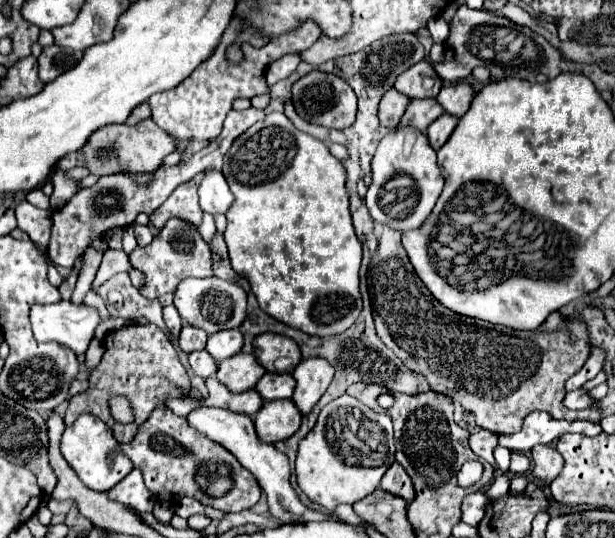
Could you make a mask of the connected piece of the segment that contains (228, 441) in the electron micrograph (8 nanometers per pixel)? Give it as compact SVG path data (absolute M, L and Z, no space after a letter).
M202 406L194 412L188 414L188 422L192 428L196 428L198 432L202 432L204 436L212 438L214 442L218 442L220 446L224 446L228 452L232 452L236 456L236 460L254 474L254 478L258 480L260 488L266 492L266 500L268 502L278 502L282 506L280 512L280 520L286 522L310 522L310 520L338 520L334 514L326 514L326 512L316 512L306 508L298 494L294 492L292 484L290 484L290 464L288 464L288 456L282 454L274 444L262 442L256 436L254 430L254 422L250 416L246 414L236 414L232 410L224 410L224 408L210 408L210 406Z

